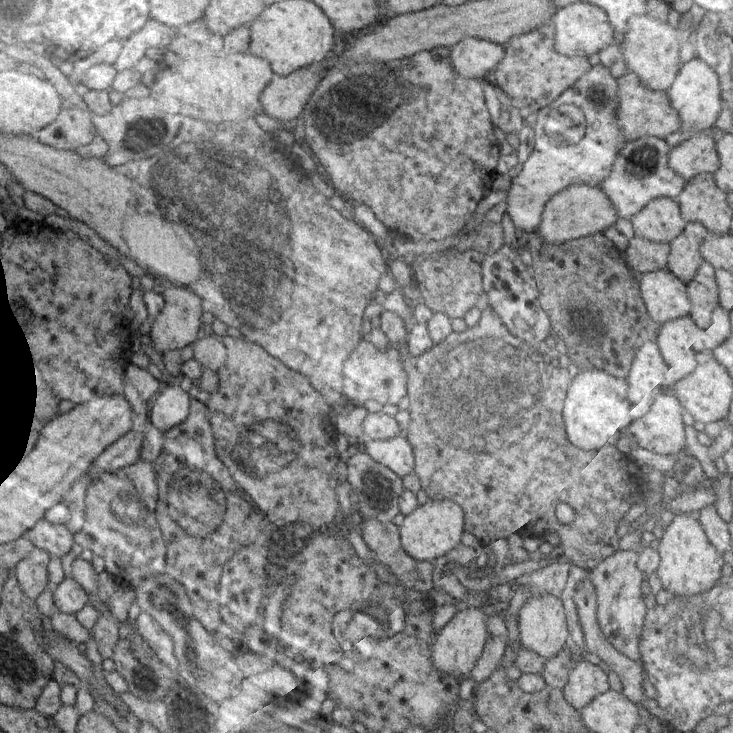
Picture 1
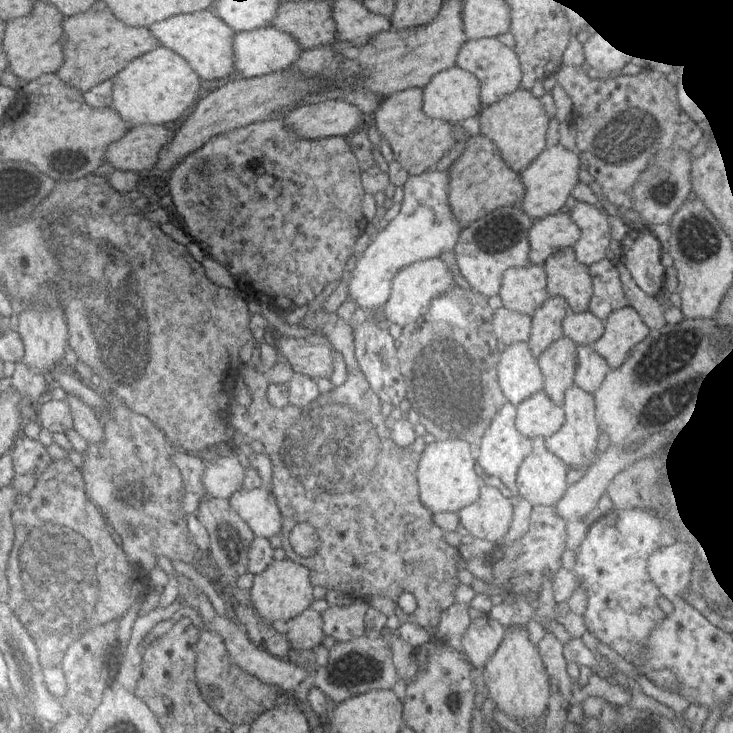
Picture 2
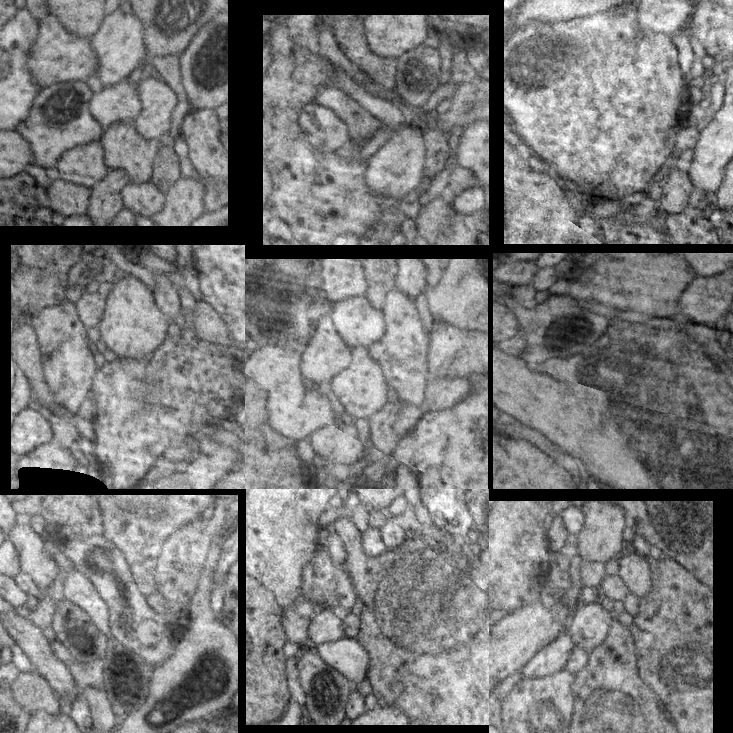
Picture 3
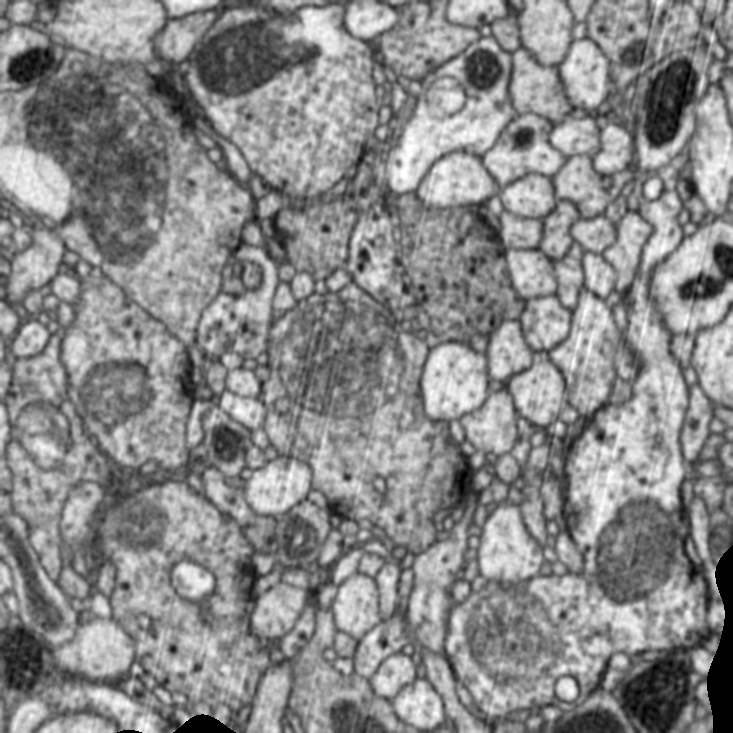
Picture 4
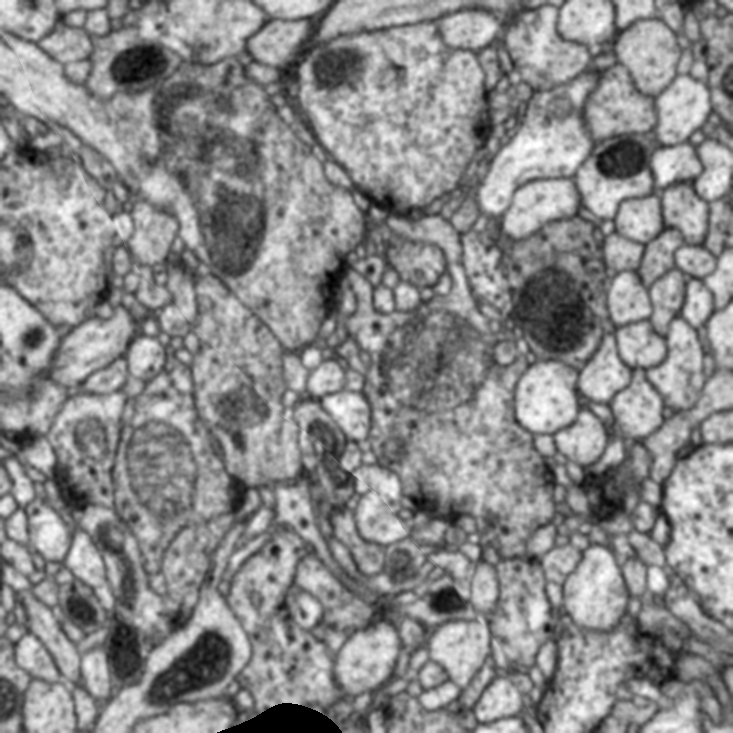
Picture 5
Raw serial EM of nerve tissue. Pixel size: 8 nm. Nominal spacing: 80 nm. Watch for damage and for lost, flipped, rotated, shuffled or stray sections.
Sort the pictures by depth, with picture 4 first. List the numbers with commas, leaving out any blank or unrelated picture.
4, 1, 3, 5, 2

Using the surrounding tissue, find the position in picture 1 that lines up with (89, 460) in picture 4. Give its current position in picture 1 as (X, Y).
(242, 519)

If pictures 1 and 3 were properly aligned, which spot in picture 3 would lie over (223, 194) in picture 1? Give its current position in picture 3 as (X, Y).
(646, 392)

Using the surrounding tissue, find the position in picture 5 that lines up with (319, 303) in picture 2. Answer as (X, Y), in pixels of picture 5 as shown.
(433, 213)

